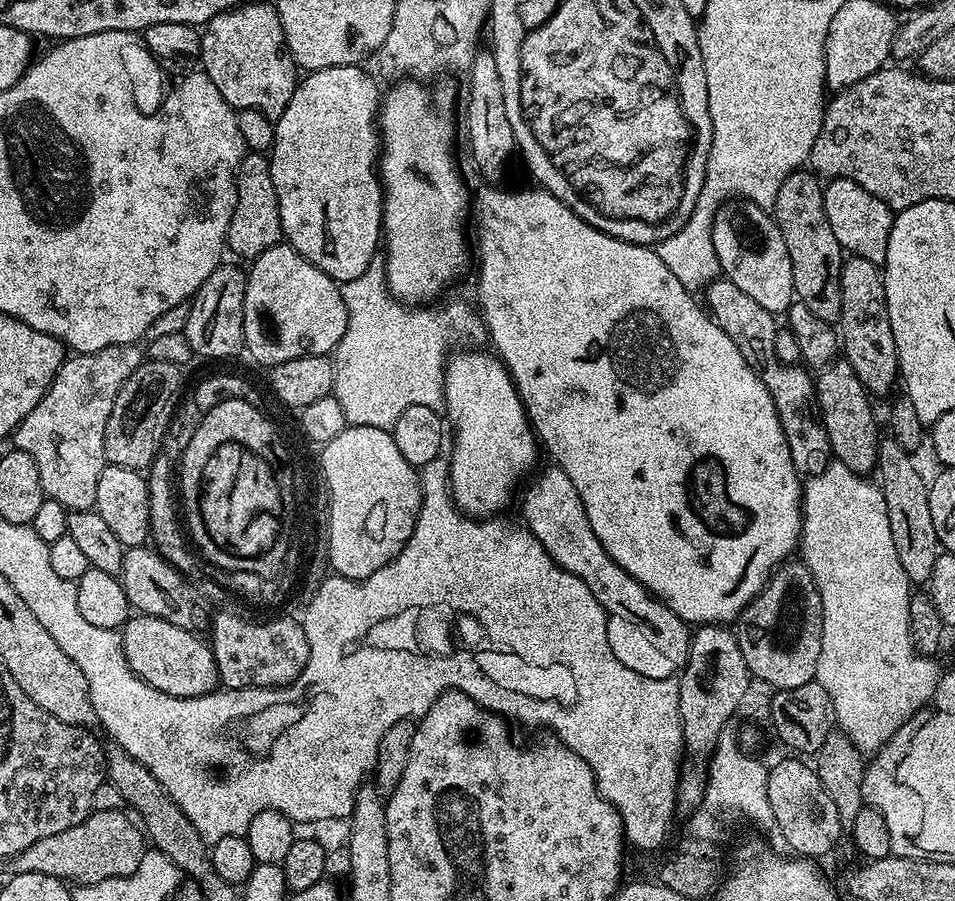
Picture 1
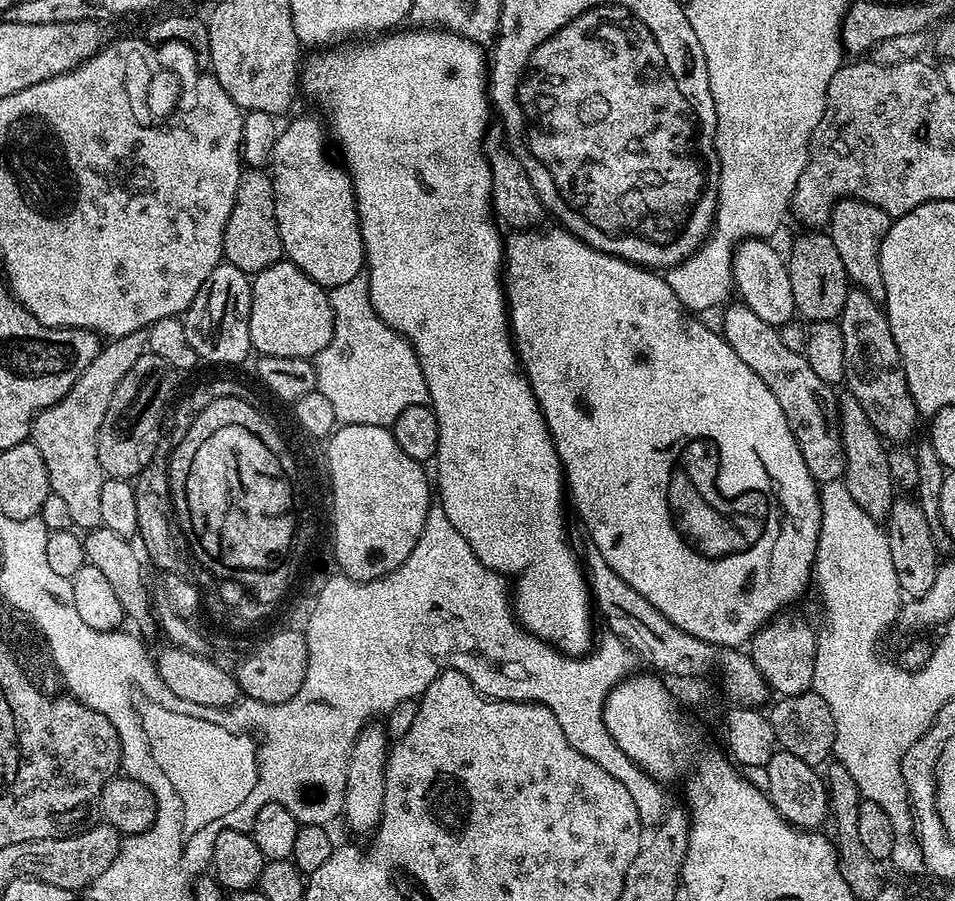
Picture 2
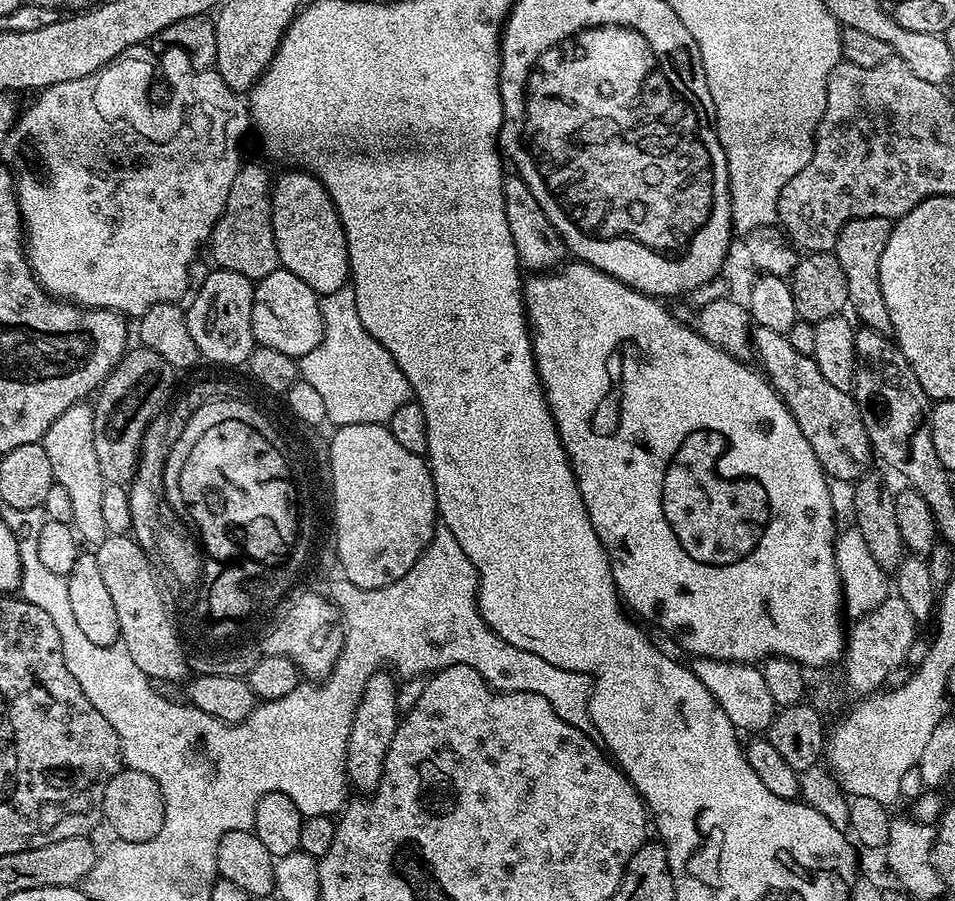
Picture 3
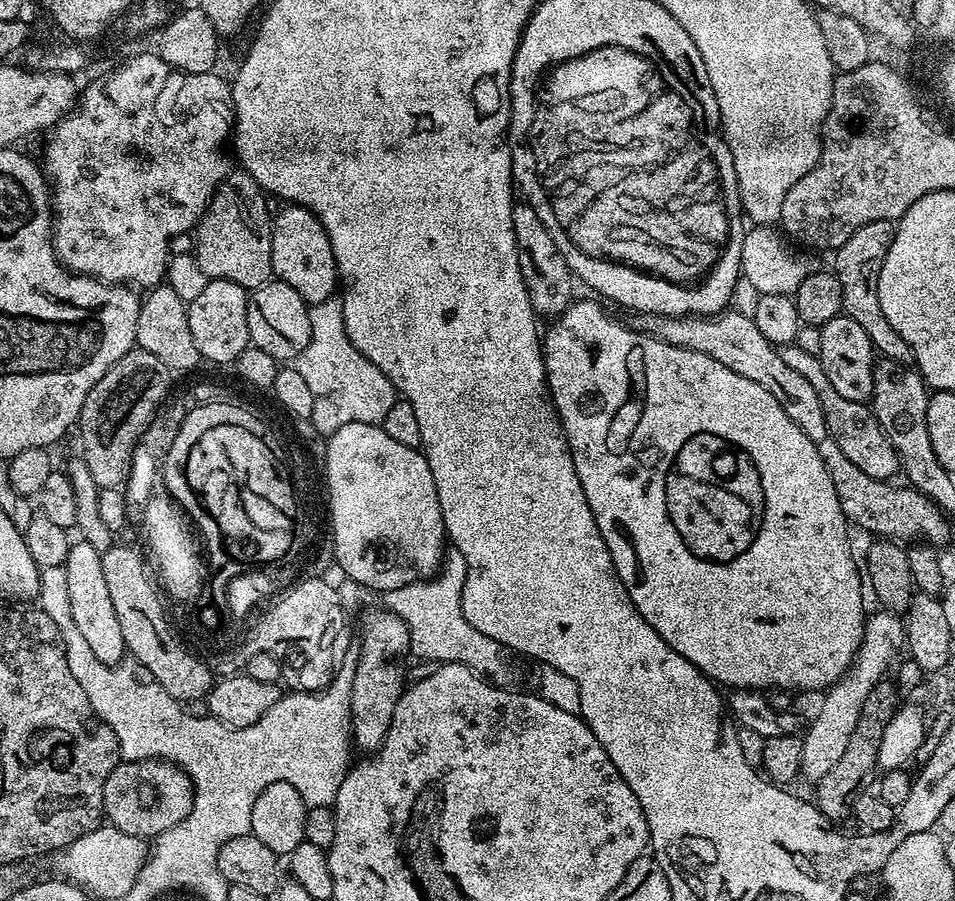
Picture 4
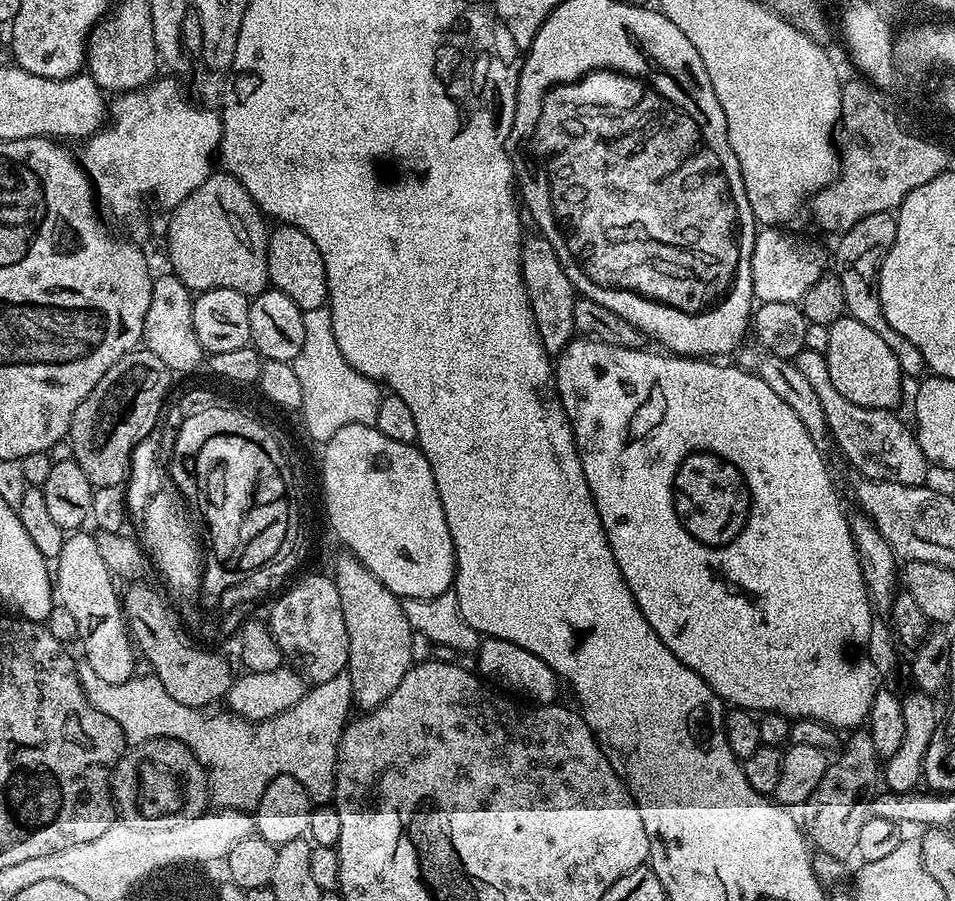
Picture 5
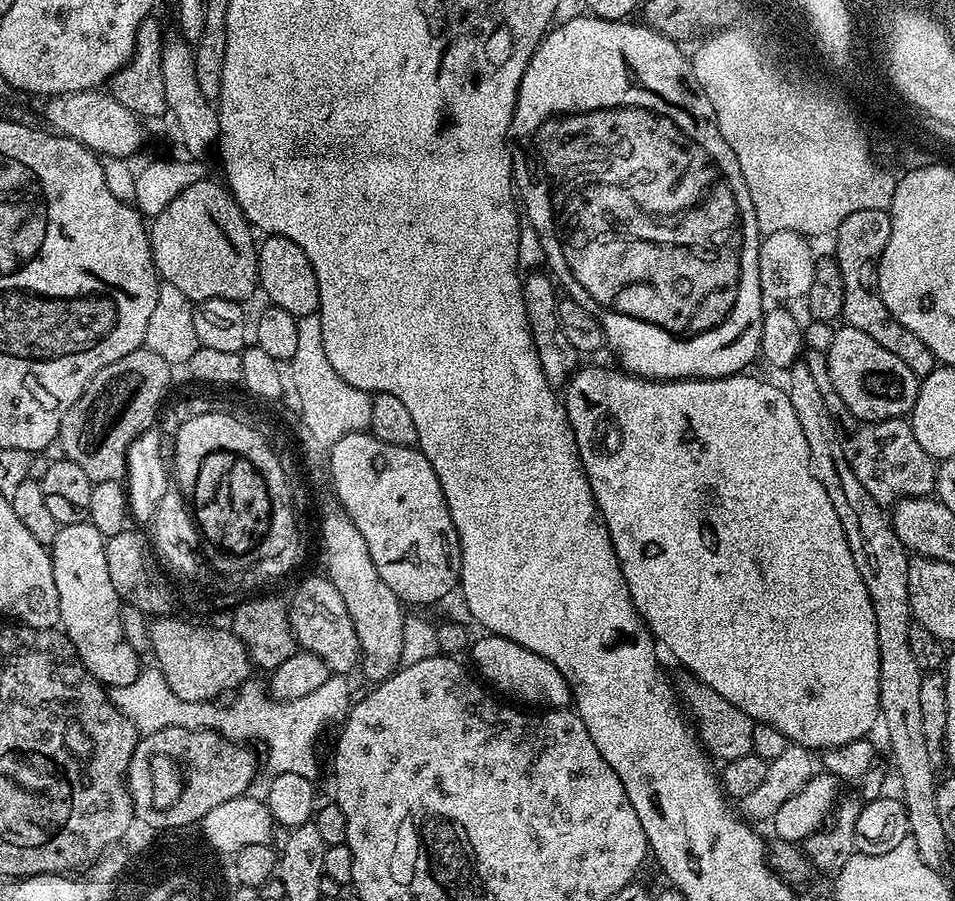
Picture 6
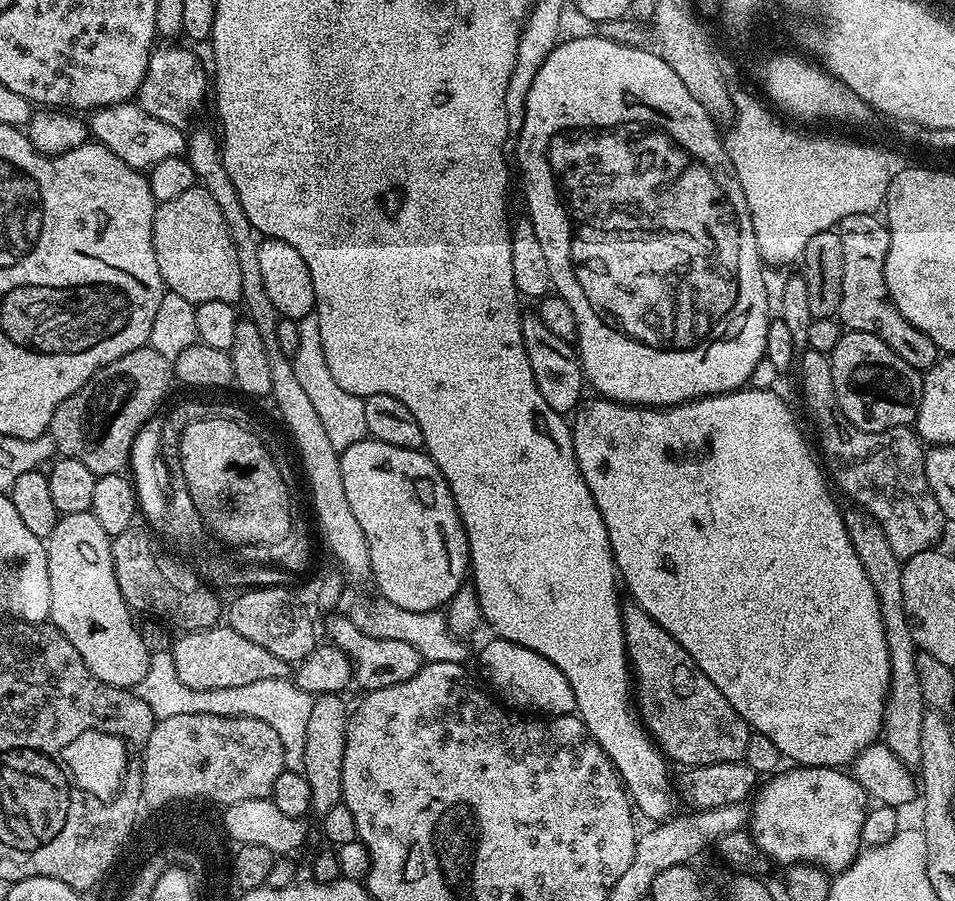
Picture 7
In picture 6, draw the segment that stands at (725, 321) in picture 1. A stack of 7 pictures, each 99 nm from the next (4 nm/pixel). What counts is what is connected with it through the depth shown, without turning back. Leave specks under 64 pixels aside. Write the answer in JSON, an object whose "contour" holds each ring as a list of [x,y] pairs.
{"contour":[[[808,352],[806,359],[810,374],[814,374],[814,382],[818,382],[818,390],[822,390],[822,398],[826,398],[826,410],[836,417],[837,425],[842,429],[846,458],[854,474],[858,474],[858,482],[862,482],[868,493],[881,502],[899,502],[910,496],[931,497],[936,487],[936,464],[926,454],[926,450],[918,446],[918,438],[914,438],[911,423],[904,418],[875,422],[858,419],[848,412],[848,407],[842,398],[838,398],[830,382],[827,355],[823,352]]]}

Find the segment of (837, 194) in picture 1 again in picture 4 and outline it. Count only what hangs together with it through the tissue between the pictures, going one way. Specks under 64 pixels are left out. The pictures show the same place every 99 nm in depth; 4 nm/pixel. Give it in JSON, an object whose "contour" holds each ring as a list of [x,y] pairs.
{"contour":[[[875,220],[850,234],[841,248],[835,249],[836,265],[834,271],[842,286],[843,315],[854,318],[862,330],[870,337],[873,348],[883,359],[896,360],[900,364],[913,363],[912,348],[906,346],[902,334],[890,326],[886,314],[882,314],[882,302],[878,302],[878,278],[882,270],[882,262],[892,245],[896,233],[893,221]]]}

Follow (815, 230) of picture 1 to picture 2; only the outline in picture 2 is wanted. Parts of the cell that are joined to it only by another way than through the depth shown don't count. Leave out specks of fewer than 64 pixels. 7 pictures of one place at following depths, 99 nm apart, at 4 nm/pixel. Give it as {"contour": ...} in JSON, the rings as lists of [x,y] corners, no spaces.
{"contour":[[[804,234],[792,244],[792,253],[787,253],[786,263],[790,274],[790,290],[794,294],[794,306],[797,313],[805,321],[836,320],[842,306],[846,302],[846,294],[850,291],[850,281],[846,274],[846,266],[842,266],[842,258],[838,250],[834,250],[834,242],[826,234]]]}

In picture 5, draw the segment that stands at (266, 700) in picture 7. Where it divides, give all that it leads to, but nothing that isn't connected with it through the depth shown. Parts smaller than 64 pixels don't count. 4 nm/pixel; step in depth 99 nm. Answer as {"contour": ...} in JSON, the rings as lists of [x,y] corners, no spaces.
{"contour":[[[86,662],[79,665],[78,671],[86,698],[122,726],[129,745],[147,740],[177,740],[185,744],[205,770],[213,805],[251,813],[262,798],[262,790],[276,776],[298,778],[320,806],[327,805],[336,795],[336,755],[344,725],[350,720],[348,711],[354,708],[346,674],[309,687],[297,704],[273,720],[249,722],[231,714],[204,716],[208,714],[199,708],[182,706],[182,702],[174,702],[166,694],[166,686],[151,674],[136,674],[121,684],[111,684],[98,678]]]}

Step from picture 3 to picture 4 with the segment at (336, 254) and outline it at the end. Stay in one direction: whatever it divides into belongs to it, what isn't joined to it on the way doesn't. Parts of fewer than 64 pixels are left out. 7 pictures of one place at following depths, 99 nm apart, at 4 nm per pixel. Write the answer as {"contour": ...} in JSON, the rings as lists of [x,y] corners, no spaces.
{"contour":[[[289,203],[272,217],[272,274],[294,286],[309,306],[333,299],[338,292],[334,250],[322,222],[308,208]]]}

